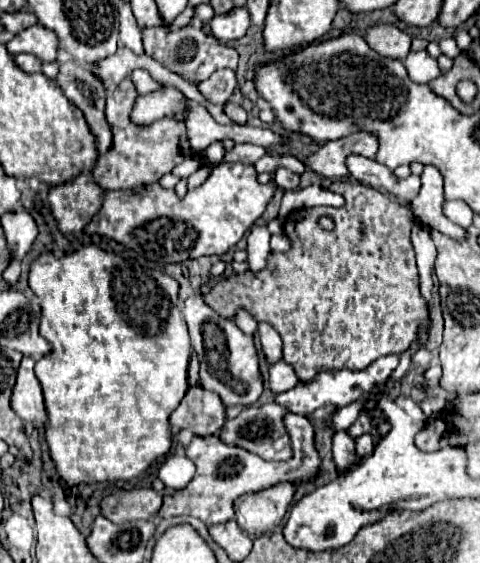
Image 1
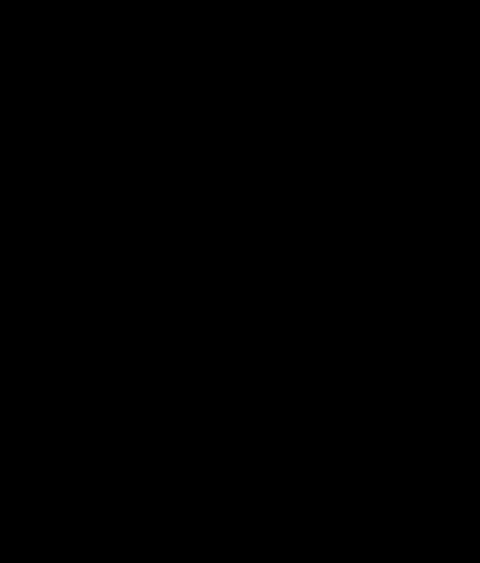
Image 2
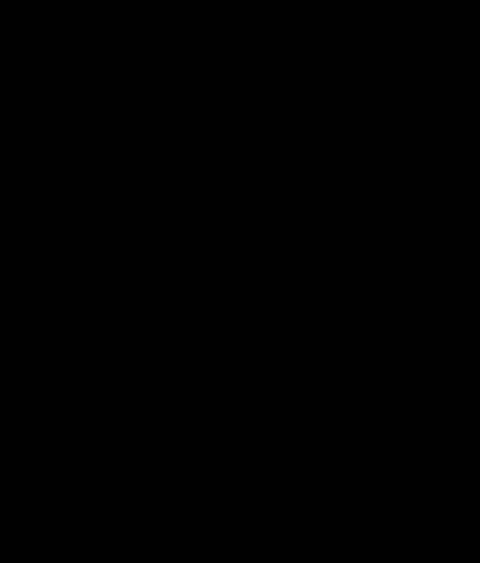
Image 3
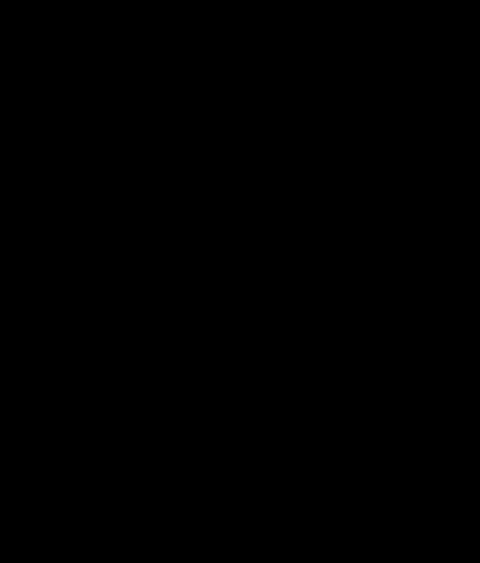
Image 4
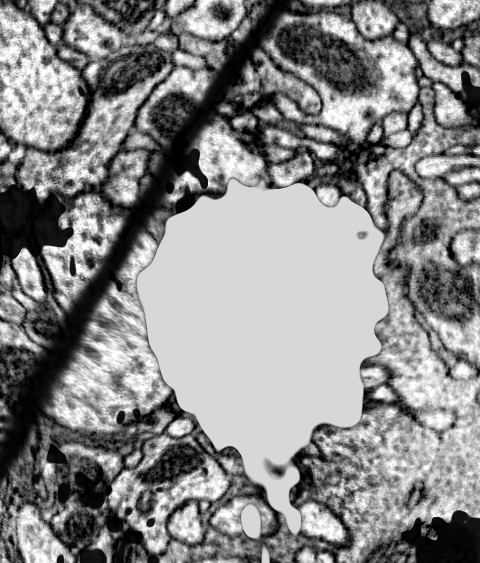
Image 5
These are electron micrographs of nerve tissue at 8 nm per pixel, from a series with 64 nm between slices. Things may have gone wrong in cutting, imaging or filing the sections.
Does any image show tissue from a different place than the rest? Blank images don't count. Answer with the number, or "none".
none

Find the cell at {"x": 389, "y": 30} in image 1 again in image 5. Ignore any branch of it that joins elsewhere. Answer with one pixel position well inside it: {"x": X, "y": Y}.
{"x": 373, "y": 19}

